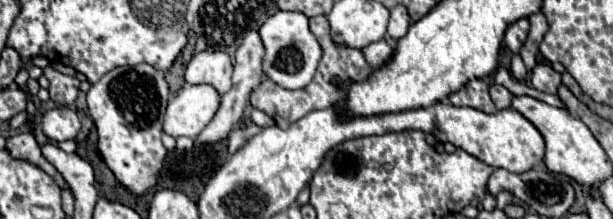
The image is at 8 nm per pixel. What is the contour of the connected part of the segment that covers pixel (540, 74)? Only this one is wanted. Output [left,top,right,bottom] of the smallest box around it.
[530,63,562,93]

